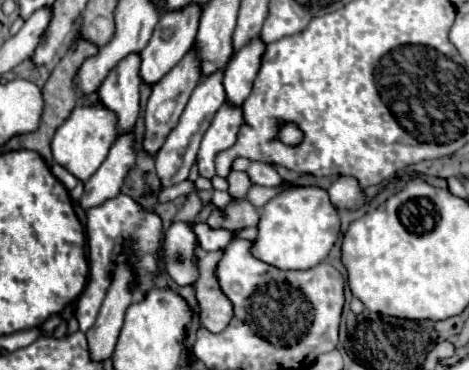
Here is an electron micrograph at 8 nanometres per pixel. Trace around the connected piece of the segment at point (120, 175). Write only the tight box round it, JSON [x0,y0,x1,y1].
[79,131,137,209]

